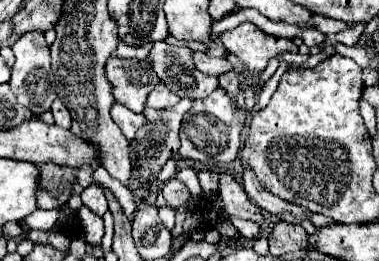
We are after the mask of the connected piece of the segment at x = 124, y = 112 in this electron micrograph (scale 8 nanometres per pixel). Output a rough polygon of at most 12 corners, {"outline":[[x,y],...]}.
{"outline":[[120,103],[110,111],[114,123],[128,141],[146,123],[144,115],[132,113]]}

